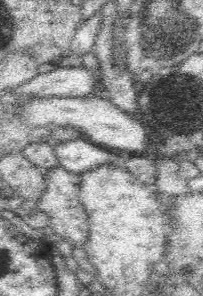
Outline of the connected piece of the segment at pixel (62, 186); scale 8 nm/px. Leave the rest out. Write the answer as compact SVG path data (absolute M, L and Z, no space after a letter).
M59 165L45 174L46 189L37 208L49 217L48 231L71 244L71 248L85 248L89 236L89 221L81 201L79 201L79 175L66 171Z

